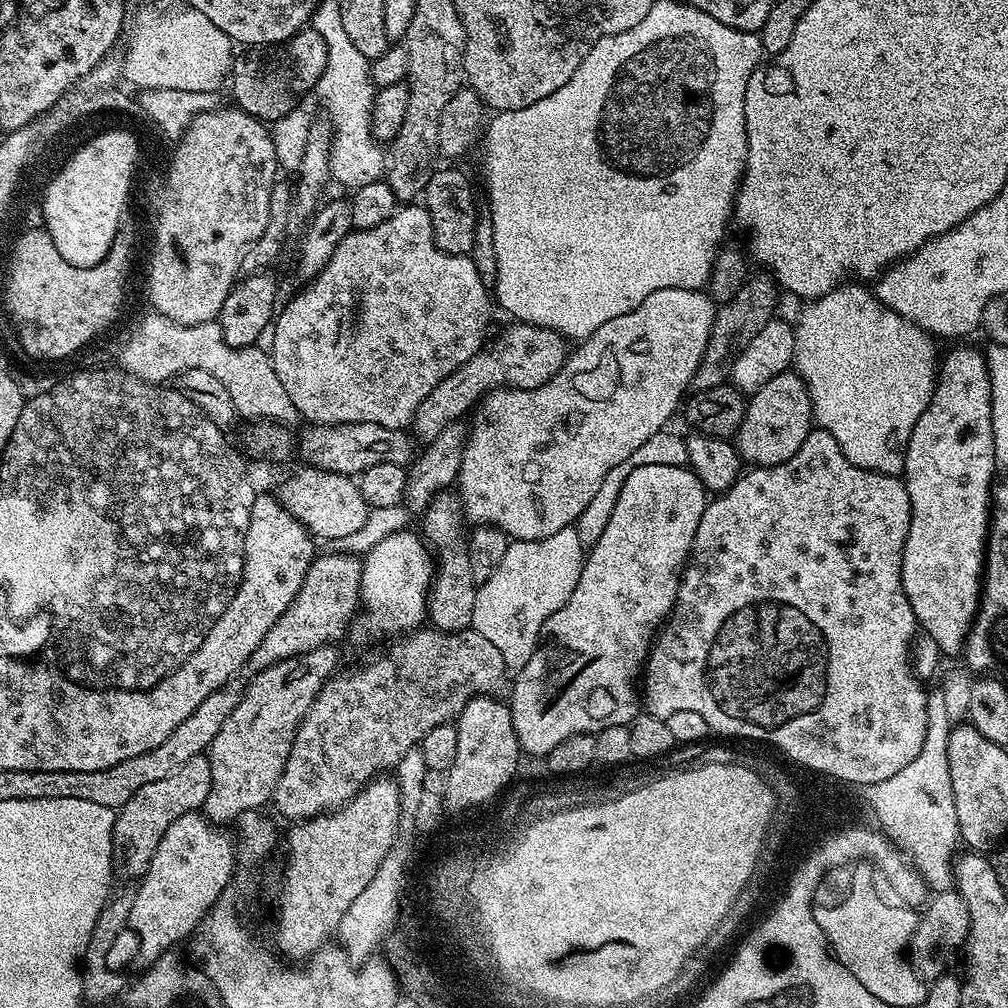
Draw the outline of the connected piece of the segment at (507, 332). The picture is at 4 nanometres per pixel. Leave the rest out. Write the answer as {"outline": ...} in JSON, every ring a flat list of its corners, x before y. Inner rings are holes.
{"outline":[[512,322,509,328,502,329,494,336,491,337,486,350,474,354,470,362,458,366,454,374,442,378,442,382,438,382,438,386,434,386,434,390,430,390,426,398,422,398,418,410,412,415,410,425,411,435,417,441,436,440,438,434,446,430,446,426,450,426,455,420,464,420,484,396,495,388,504,385,537,388,550,382,550,378,554,378,554,374,562,370,570,355,570,344,565,337,537,324]]}

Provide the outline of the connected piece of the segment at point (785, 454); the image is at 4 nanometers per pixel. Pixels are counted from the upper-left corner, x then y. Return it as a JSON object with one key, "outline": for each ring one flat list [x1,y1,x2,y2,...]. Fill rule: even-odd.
{"outline":[[789,370,770,378,766,386,747,397,742,426,736,431,734,443,745,465,757,468,778,466,798,454,798,446,806,442,813,427,808,386,795,370]]}

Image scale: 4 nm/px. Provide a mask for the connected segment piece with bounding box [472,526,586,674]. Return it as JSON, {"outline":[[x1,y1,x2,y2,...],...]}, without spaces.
{"outline":[[572,526,558,530,558,534,550,534,550,538,512,540,502,562,498,562,498,570,494,570,494,574,490,574,490,578,477,587,472,623,478,634,482,634,502,654,509,673,520,672,522,666,530,662,541,643,540,631,550,614,562,610,570,594,574,594,574,586,578,586,585,559,586,546,581,542,577,529]]}

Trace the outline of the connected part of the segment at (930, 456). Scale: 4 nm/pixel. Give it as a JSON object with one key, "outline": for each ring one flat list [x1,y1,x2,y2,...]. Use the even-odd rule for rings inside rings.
{"outline":[[952,348,945,356,943,353,936,388,926,410,914,422,902,473,912,511,902,582,917,625,923,635,938,642,944,654,963,649,980,608,996,472,988,361,981,349]]}

